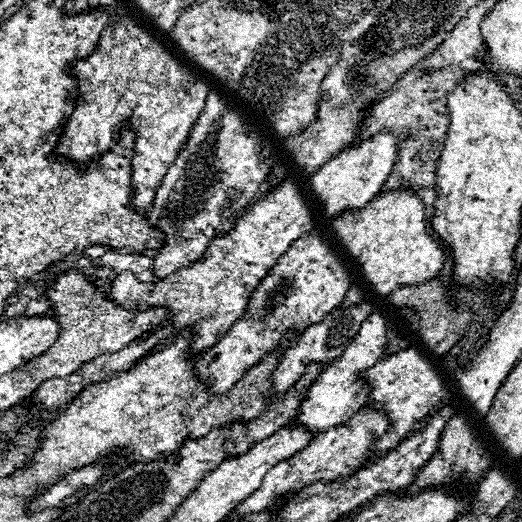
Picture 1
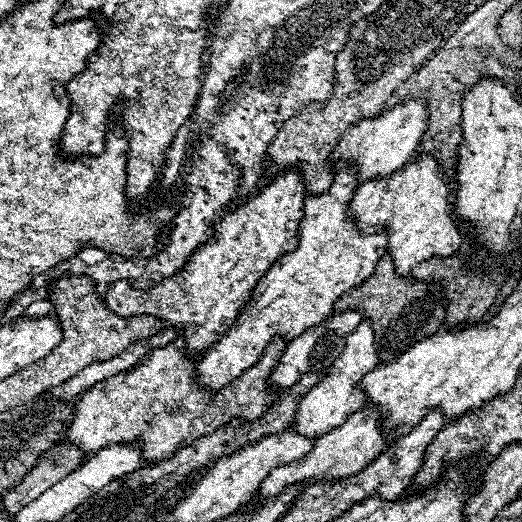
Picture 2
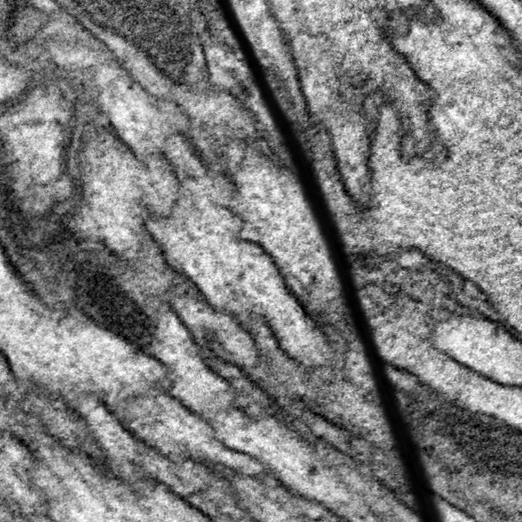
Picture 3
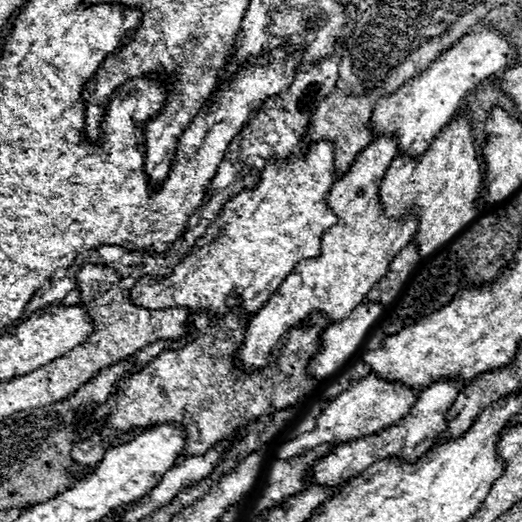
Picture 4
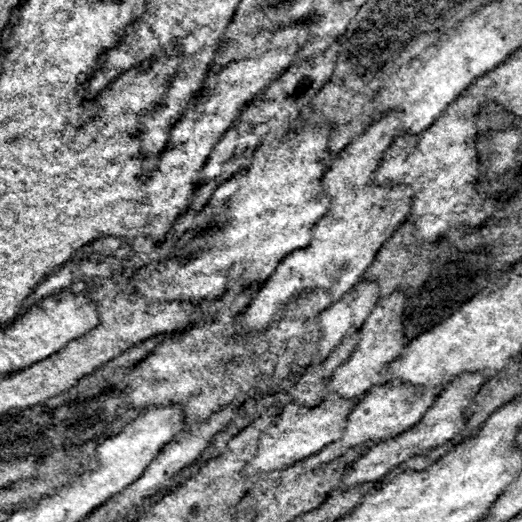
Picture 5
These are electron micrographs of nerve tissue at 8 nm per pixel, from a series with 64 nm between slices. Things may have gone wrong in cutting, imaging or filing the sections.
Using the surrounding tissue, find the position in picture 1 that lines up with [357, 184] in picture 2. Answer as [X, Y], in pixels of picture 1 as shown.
[336, 204]

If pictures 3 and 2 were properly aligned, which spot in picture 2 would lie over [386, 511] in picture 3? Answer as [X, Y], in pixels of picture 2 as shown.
[161, 521]

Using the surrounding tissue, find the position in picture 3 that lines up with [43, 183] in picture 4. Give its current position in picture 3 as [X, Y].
[469, 185]

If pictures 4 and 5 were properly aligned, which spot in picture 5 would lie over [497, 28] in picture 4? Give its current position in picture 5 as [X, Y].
[492, 24]

